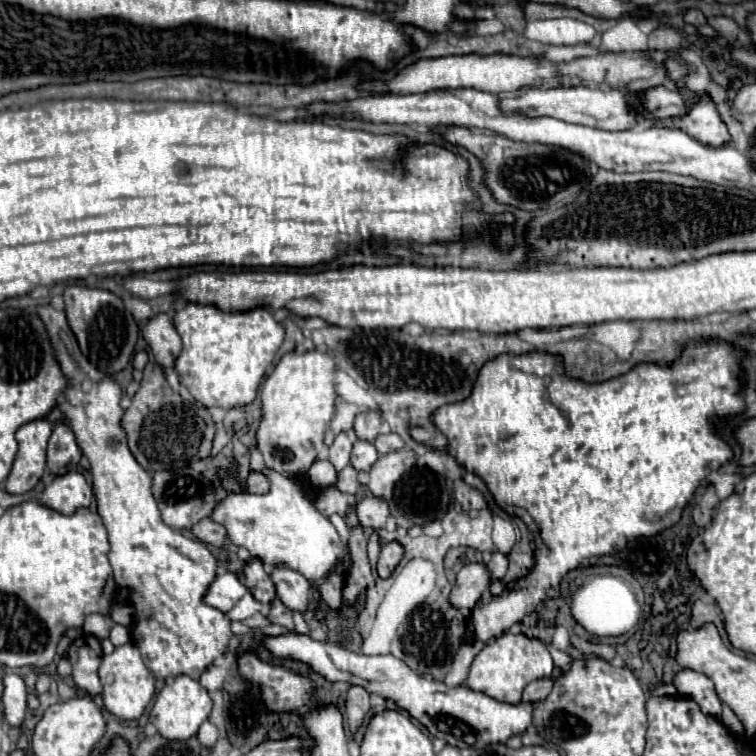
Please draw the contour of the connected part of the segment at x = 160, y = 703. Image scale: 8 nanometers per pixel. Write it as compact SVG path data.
M178 675L176 679L168 679L166 685L160 689L156 703L150 711L150 723L166 739L190 739L190 735L196 735L198 727L208 719L210 711L212 699L208 691L188 675Z

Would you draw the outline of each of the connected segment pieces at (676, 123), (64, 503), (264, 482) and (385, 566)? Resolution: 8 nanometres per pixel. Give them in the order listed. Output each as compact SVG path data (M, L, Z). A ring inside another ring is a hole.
M710 97L696 99L690 113L680 119L672 119L670 127L682 127L682 131L708 147L722 147L730 141L728 127Z
M68 471L66 475L56 475L52 483L44 487L44 493L38 501L62 515L72 515L78 507L90 505L92 487L86 483L82 473Z
M250 471L248 479L246 479L246 485L248 485L250 493L266 493L270 489L268 477L264 473L258 473L258 471Z
M398 541L384 543L382 551L380 551L380 559L378 559L378 575L384 579L390 577L392 569L398 567L402 555L404 555L404 547Z

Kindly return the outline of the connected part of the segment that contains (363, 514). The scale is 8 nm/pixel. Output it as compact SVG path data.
M366 495L356 507L356 515L358 515L358 521L360 521L362 527L378 529L386 523L390 509L388 509L388 503L382 497Z

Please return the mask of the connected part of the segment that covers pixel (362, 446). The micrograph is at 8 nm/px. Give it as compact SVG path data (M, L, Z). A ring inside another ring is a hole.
M356 439L354 447L352 447L352 461L350 463L358 471L370 471L370 467L376 463L376 459L378 459L378 451L376 451L374 443Z

